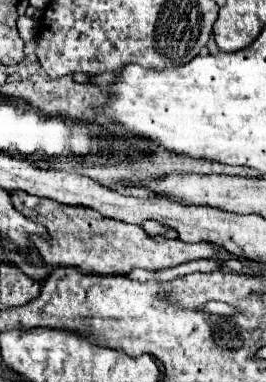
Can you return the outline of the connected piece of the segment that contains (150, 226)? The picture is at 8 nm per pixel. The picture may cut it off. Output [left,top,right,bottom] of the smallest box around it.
[141,220,168,236]

